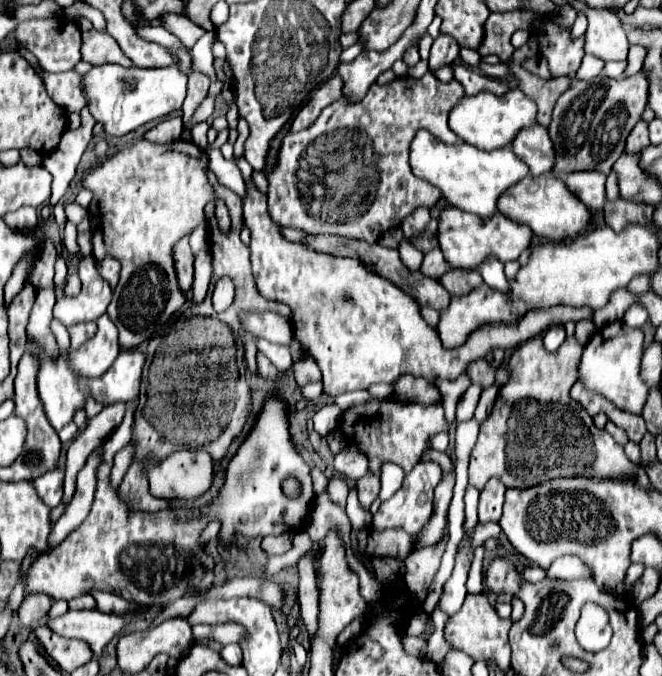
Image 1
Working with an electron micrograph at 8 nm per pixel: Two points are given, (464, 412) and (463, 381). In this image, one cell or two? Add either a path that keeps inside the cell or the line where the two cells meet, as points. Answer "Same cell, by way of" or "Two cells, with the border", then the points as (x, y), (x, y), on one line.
Two cells, with the border (455, 420), (455, 412), (458, 401), (462, 398), (462, 395), (464, 395), (466, 389), (468, 389), (468, 387), (470, 387), (471, 384)

